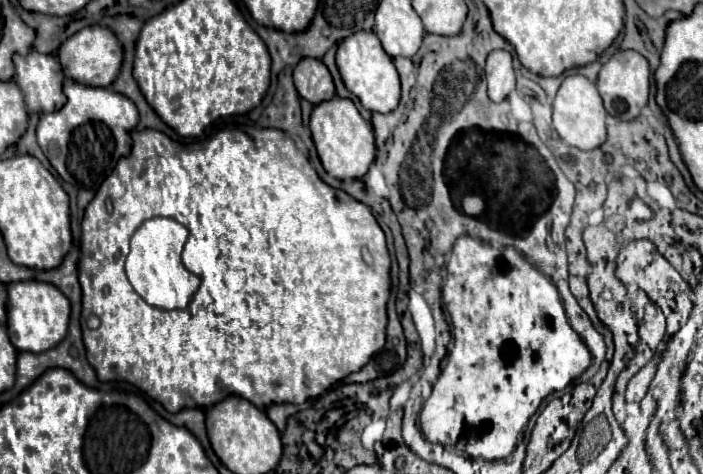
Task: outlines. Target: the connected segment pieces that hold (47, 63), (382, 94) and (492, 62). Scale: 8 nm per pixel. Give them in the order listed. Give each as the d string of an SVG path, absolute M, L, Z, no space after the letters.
M36 50L26 56L14 54L14 66L14 82L20 86L30 112L48 112L64 106L64 74L56 56Z
M360 30L350 34L338 44L336 52L336 66L340 70L342 82L346 88L358 96L362 106L370 112L392 112L400 100L400 80L396 66L388 54L384 54L380 40L372 30Z
M494 50L488 54L486 60L486 82L488 82L488 96L494 102L502 102L514 88L514 68L512 68L512 56L506 50Z

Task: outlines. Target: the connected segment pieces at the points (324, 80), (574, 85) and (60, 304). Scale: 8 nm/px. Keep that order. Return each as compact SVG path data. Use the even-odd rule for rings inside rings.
M302 58L294 68L294 86L310 104L320 104L336 96L328 68L316 58Z
M580 74L566 76L554 98L552 126L558 132L558 136L564 142L568 142L570 146L576 146L580 150L594 150L606 140L606 124L604 122L606 122L606 110L602 106L602 98L600 98L596 86Z
M24 280L8 284L8 336L18 350L44 352L56 346L68 328L70 302L68 298L48 282Z

